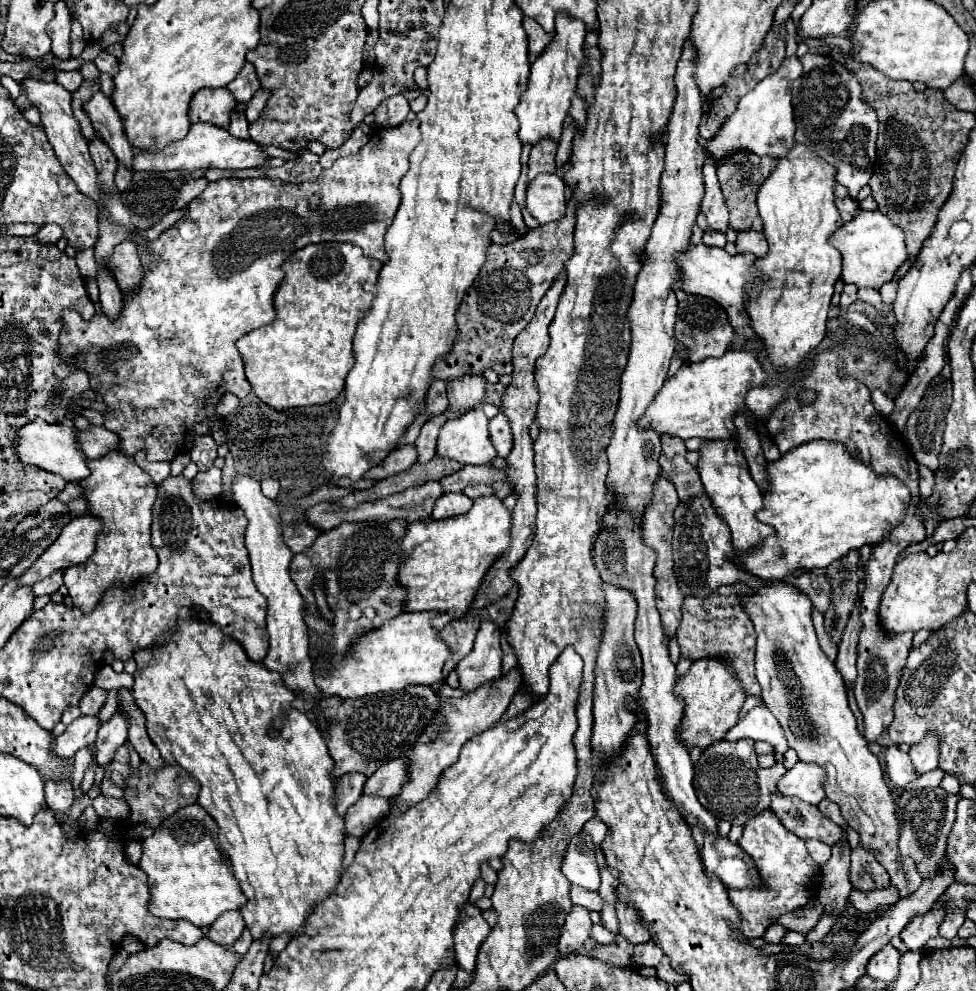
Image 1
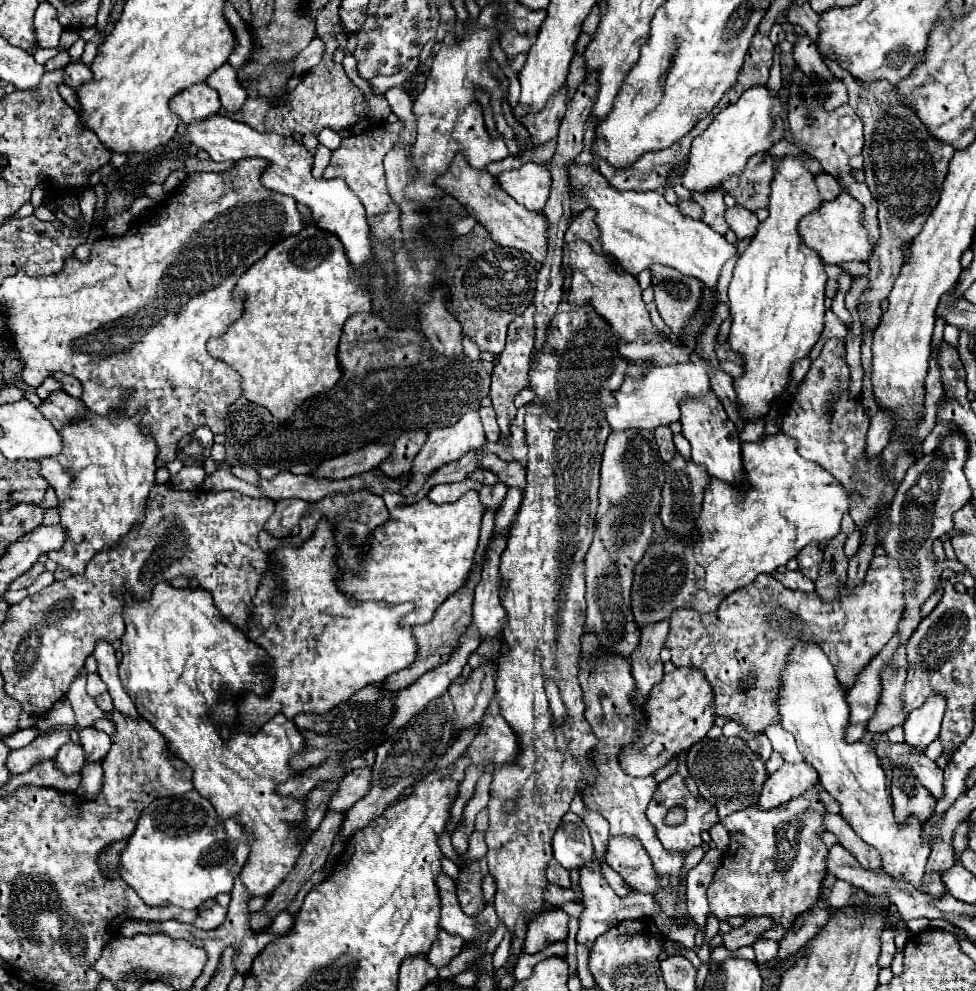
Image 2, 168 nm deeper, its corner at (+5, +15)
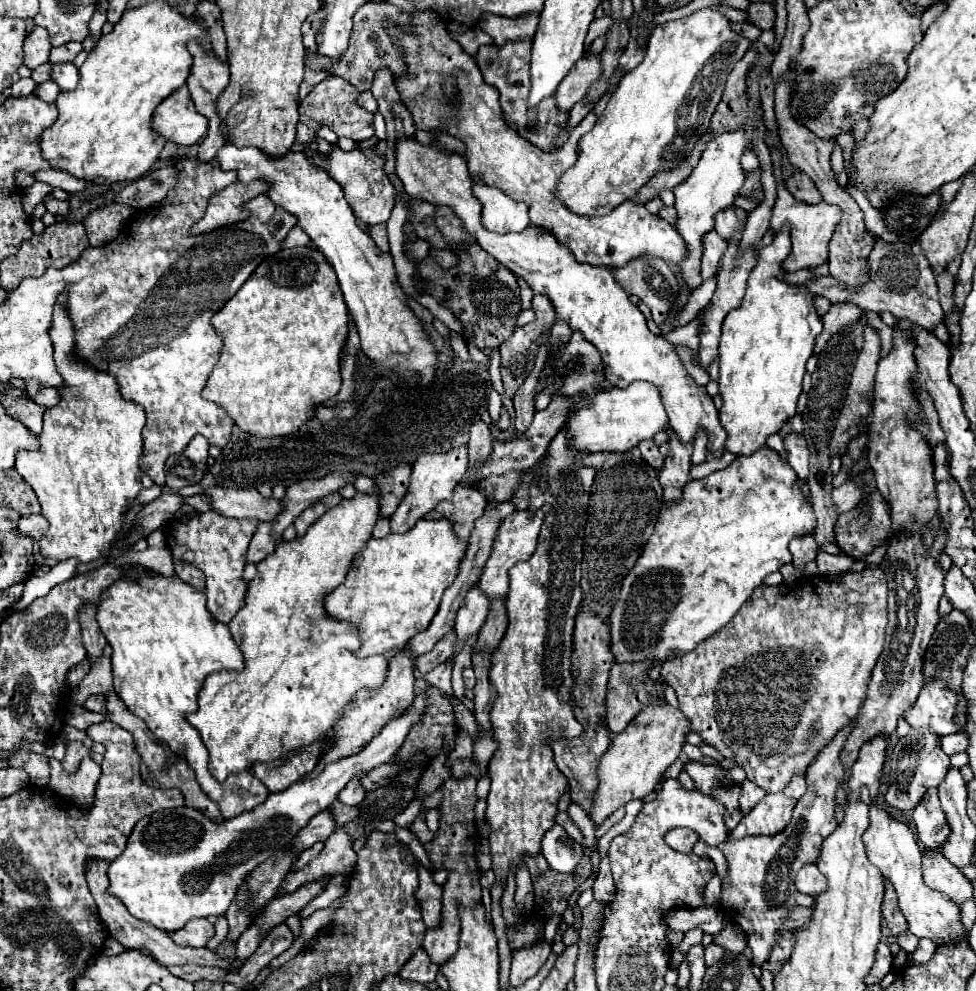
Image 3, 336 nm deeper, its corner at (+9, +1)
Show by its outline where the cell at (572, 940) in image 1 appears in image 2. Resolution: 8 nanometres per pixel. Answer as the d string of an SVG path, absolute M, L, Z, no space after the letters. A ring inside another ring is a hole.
M545 911L535 921L531 919L523 953L533 955L555 941L563 941L567 937L567 921L569 915L565 911Z

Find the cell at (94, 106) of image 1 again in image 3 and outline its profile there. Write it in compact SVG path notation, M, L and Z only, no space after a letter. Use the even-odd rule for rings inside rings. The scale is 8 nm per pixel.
M61 63L61 65L53 65L51 71L51 81L55 81L61 91L73 91L79 83L79 73L77 67L73 63Z

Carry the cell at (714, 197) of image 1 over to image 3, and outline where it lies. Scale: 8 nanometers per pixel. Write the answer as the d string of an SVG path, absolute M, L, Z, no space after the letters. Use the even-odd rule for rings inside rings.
M717 231L705 233L703 257L701 257L701 275L703 275L703 279L709 279L709 277L715 275L717 265L721 261L721 255L725 253L725 249L727 249L727 241L721 239L717 235Z

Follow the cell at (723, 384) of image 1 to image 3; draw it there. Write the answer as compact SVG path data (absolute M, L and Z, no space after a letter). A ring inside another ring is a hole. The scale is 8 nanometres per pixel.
M635 381L625 389L611 387L593 399L593 405L579 409L567 423L571 443L577 451L629 451L635 449L643 439L651 439L659 431L669 429L659 387L647 381Z

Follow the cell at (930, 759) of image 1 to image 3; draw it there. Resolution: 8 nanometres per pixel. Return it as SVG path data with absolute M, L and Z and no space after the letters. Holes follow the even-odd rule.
M933 679L933 683L927 683L917 701L913 703L913 707L905 713L905 719L907 723L917 729L917 731L933 731L935 735L949 735L949 733L955 733L957 729L953 727L953 715L955 715L955 707L957 707L957 695L939 679Z

